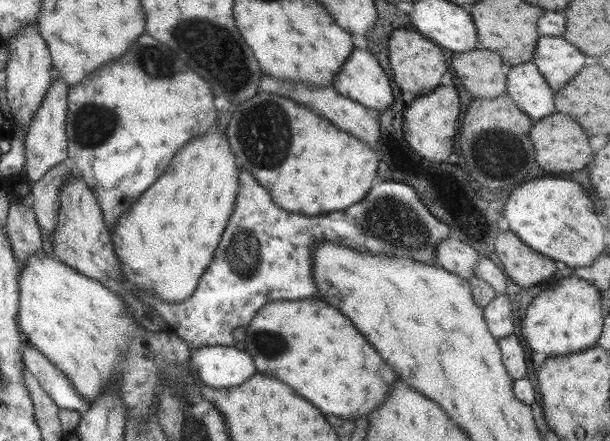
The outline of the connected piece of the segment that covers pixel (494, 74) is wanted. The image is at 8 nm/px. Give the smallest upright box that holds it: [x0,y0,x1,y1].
[451,48,506,99]

